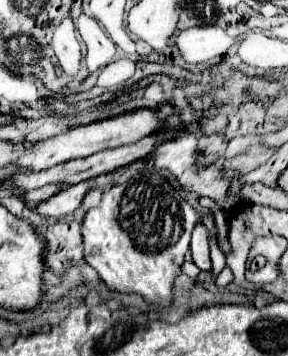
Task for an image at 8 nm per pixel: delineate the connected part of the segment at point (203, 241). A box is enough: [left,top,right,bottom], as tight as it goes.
[190,223,212,271]

